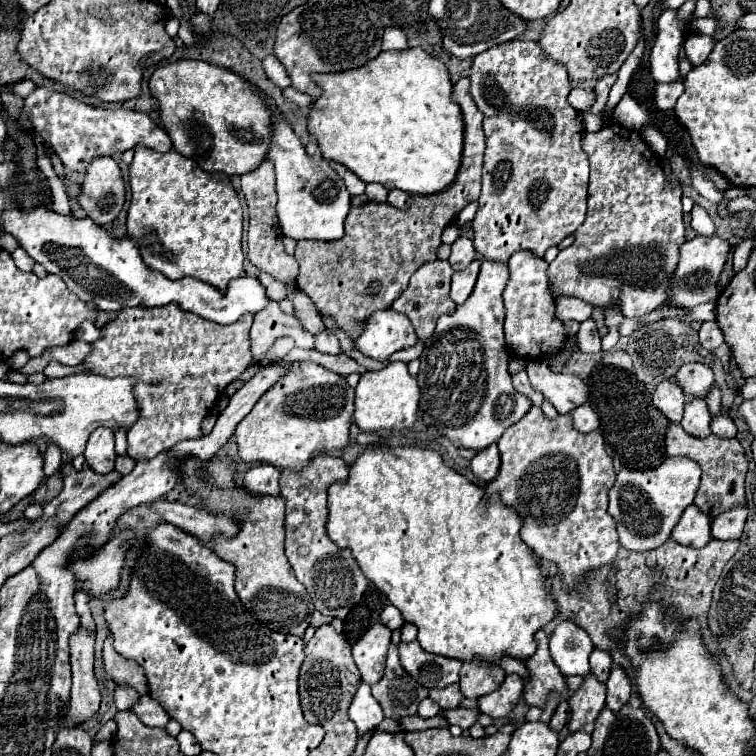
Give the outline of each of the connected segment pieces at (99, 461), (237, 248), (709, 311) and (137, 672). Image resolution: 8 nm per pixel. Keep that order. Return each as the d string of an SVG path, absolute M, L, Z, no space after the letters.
M98 427L90 433L90 439L86 443L84 457L96 473L110 473L114 469L114 433L108 427Z
M134 147L134 161L130 163L130 189L132 201L128 209L128 235L136 243L144 263L168 279L200 279L220 291L226 291L228 281L240 277L242 273L242 205L236 189L228 175L208 173L200 169L192 159L182 157L178 151L170 149L166 153L156 153L146 147Z
M706 303L706 305L698 305L696 309L690 311L690 315L684 319L688 325L694 321L714 321L716 319L716 311L714 311L714 303Z
M108 635L104 641L102 661L104 661L106 677L110 677L116 685L128 685L128 687L136 689L140 695L148 693L148 681L146 681L142 667L138 667L138 663L134 663L134 661L124 659L122 655L118 655L114 651L112 635Z

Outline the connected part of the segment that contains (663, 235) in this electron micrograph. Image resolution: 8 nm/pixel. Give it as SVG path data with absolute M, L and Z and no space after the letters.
M604 125L598 133L584 133L582 149L590 159L588 213L584 223L574 233L574 243L560 249L558 257L548 265L548 283L552 299L576 297L590 305L620 303L626 317L648 315L668 299L668 279L678 261L678 247L686 241L682 221L682 189L670 189L662 165L656 155L650 155L638 131L620 125Z

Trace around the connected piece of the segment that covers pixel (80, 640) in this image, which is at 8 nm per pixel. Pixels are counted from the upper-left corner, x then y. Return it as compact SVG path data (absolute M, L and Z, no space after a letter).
M82 625L78 631L70 635L70 663L72 663L72 695L70 695L70 705L68 705L68 723L84 723L88 717L92 717L98 711L100 705L100 687L94 677L94 631L84 629Z

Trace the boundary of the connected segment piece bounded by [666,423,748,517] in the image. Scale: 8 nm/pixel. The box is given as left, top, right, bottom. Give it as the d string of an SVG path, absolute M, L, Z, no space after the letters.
M670 423L666 427L666 453L668 455L686 455L702 467L702 483L696 491L694 505L700 507L708 517L720 515L726 507L746 503L744 499L744 477L748 471L748 461L744 457L744 449L738 439L722 439L716 435L708 435L706 439L698 439L688 435L680 423Z

